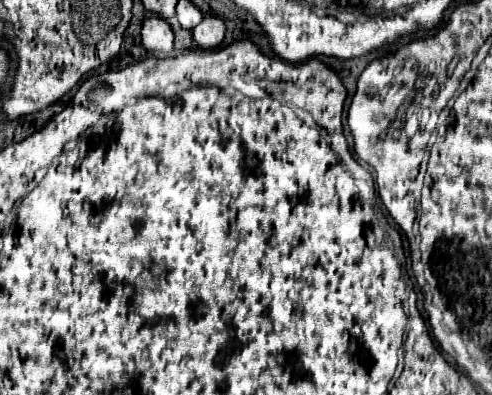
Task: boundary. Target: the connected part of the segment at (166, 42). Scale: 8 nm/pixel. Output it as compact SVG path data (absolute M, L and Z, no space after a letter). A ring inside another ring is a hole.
M150 16L142 22L142 46L146 50L156 50L168 54L174 46L174 34L168 22L160 16Z

